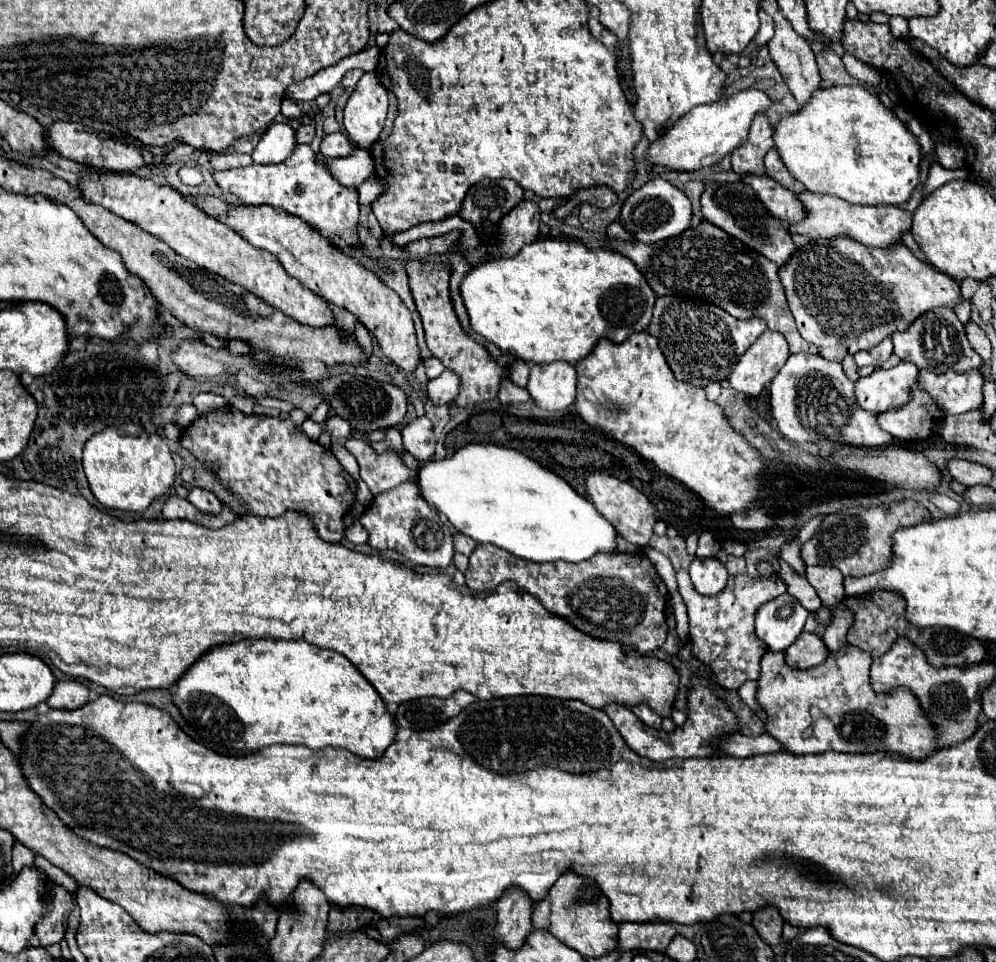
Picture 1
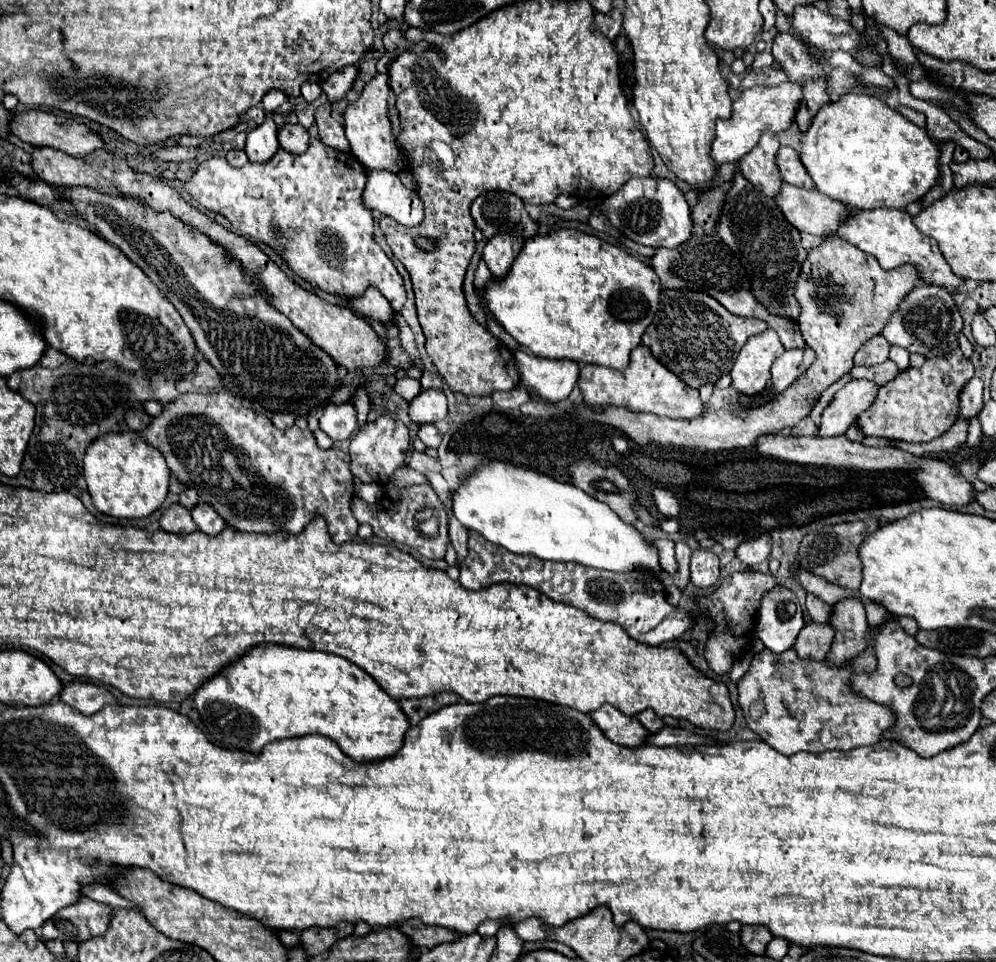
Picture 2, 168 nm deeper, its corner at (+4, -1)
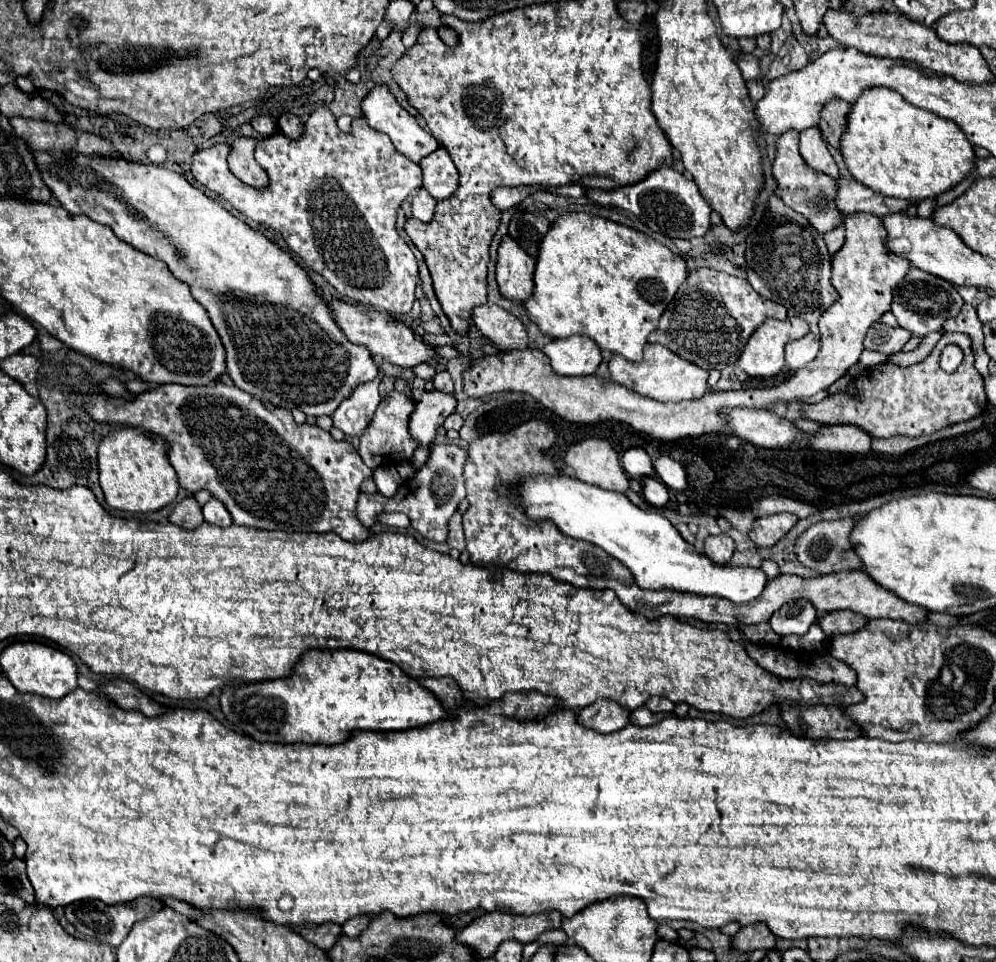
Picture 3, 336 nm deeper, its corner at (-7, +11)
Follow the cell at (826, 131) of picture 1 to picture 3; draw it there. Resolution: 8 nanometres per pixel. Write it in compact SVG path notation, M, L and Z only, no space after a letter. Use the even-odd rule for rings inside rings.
M881 87L867 89L851 107L841 147L857 181L887 197L911 201L933 199L953 189L975 167L973 147L957 123L921 107L911 107L895 91L883 91Z

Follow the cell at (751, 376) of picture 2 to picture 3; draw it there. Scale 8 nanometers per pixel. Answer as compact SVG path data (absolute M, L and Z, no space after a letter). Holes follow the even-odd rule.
M801 317L767 319L747 341L737 365L749 377L773 377L785 365L785 345L805 333L809 333L809 325Z

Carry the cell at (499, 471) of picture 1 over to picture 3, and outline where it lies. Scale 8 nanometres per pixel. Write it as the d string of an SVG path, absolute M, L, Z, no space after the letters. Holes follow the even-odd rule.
M539 475L535 479L523 479L523 483L515 487L515 493L519 495L519 503L525 507L527 517L535 521L549 519L563 535L599 545L609 555L619 559L629 571L633 571L633 579L641 589L669 589L679 593L723 597L733 603L747 603L757 599L767 583L763 569L713 563L707 555L701 555L691 543L687 543L667 517L655 511L639 509L623 493L607 491L567 475Z

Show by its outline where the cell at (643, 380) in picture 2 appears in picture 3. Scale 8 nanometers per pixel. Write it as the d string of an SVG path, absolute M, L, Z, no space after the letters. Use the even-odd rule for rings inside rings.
M645 345L645 357L639 363L627 361L621 355L613 355L613 359L609 361L609 371L611 371L611 379L639 395L651 397L655 401L683 401L683 399L701 399L707 393L707 371L703 371L701 367L695 367L693 363L687 363L685 359L681 359L679 355L675 355L673 351L669 351L663 345Z

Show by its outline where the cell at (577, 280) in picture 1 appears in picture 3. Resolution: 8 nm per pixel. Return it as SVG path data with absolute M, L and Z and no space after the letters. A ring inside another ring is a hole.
M567 213L553 223L541 243L535 269L535 291L525 301L525 309L531 321L553 339L585 335L605 351L623 355L629 361L639 361L643 359L643 345L649 333L655 331L661 313L687 279L687 273L687 261L653 237L589 213Z

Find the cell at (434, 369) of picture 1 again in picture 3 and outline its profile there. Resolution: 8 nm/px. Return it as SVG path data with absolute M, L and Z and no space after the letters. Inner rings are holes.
M439 371L433 379L433 385L437 391L443 391L443 393L453 393L453 381L451 381L451 375L447 371Z

